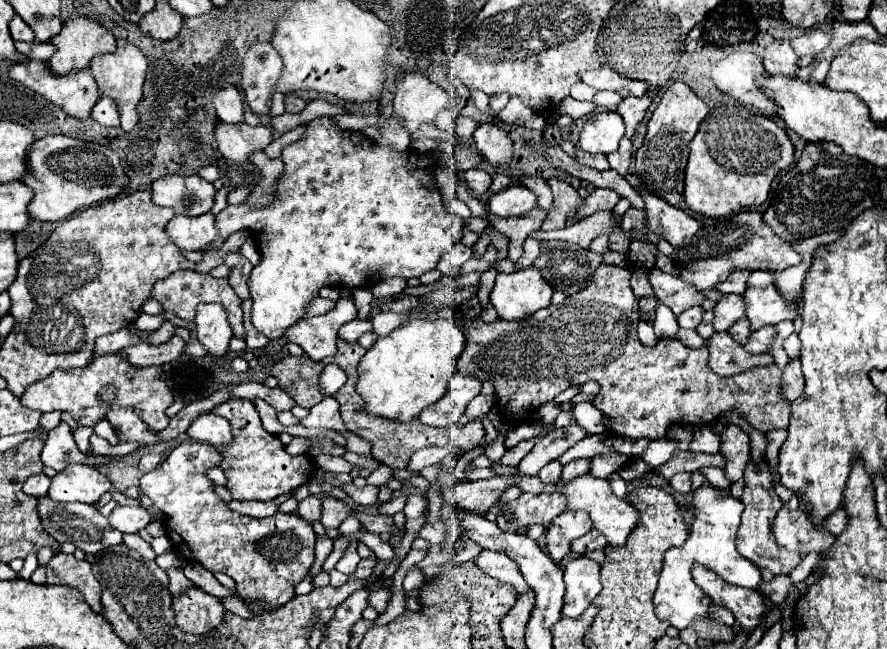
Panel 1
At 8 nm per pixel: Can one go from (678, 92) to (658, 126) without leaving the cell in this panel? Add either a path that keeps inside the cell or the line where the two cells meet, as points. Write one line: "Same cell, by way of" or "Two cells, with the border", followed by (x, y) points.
Same cell, by way of (682, 96)

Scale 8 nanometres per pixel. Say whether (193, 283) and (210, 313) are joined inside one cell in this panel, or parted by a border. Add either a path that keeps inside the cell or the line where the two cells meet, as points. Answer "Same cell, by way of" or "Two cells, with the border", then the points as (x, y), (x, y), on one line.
Two cells, with the border (194, 321), (197, 314), (197, 307), (200, 304), (221, 304), (224, 307), (224, 310), (226, 311), (228, 322), (232, 327), (233, 336)

